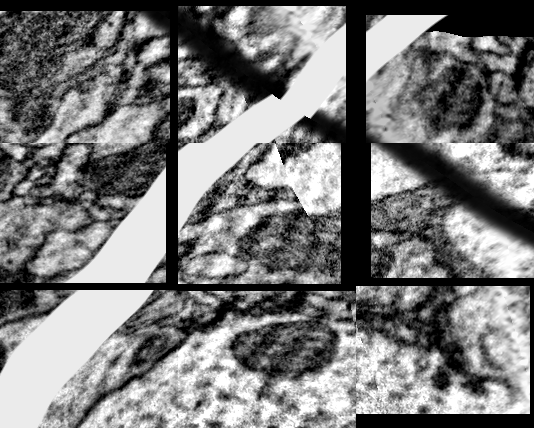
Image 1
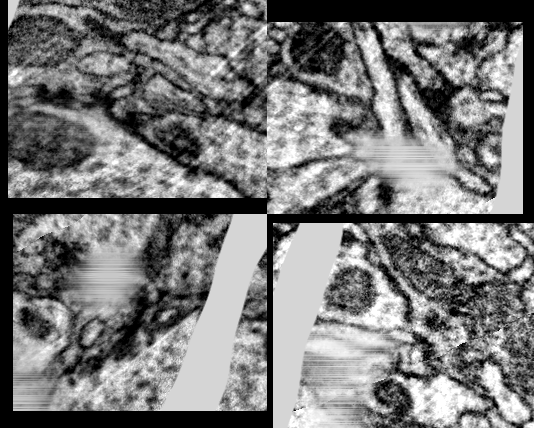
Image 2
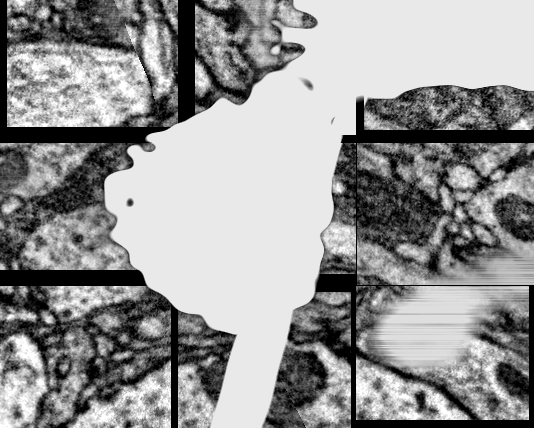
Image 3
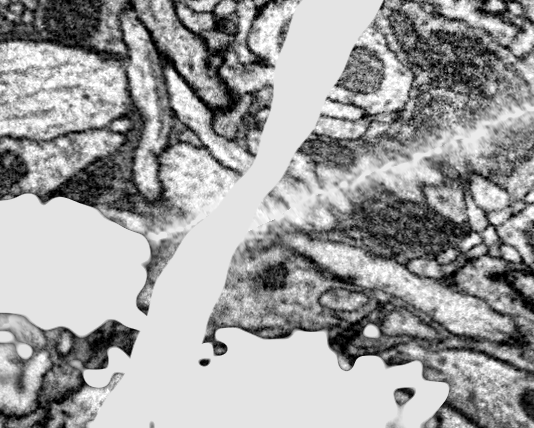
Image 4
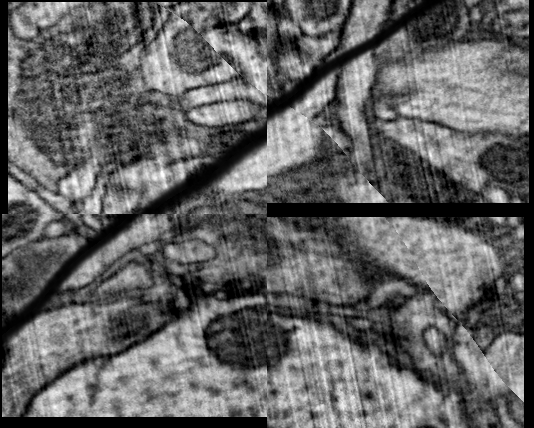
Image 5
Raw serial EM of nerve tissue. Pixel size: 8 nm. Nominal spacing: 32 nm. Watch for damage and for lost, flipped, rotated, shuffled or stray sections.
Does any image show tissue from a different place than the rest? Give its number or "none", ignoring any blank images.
none

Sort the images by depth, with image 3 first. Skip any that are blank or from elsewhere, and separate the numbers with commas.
3, 4, 5, 2, 1

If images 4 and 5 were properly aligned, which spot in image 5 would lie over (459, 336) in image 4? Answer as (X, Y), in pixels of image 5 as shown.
(77, 289)

